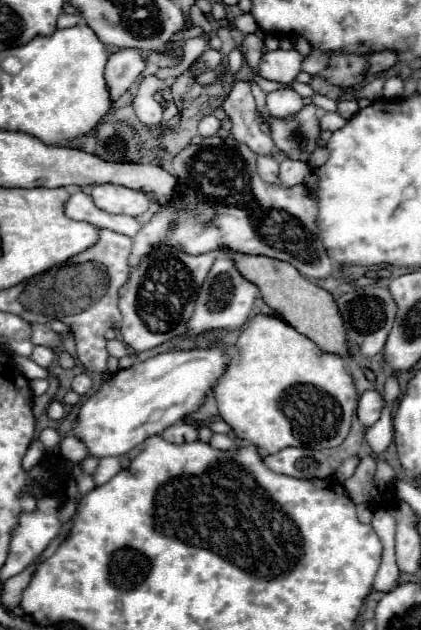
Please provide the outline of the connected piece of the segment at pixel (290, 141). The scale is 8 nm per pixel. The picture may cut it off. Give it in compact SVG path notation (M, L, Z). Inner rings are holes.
M305 105L289 119L271 119L271 137L285 157L309 161L319 139L319 117L315 105Z

